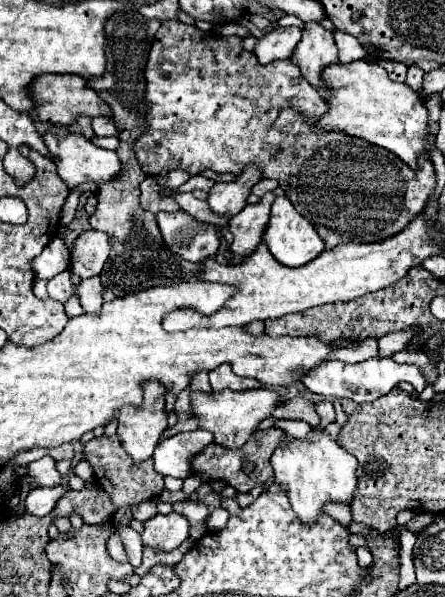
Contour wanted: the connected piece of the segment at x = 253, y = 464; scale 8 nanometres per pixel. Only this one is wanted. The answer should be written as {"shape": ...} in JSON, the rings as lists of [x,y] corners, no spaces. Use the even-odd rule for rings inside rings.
{"shape":[[[270,427],[264,431],[258,431],[258,435],[252,435],[250,441],[242,447],[242,449],[226,449],[222,445],[208,445],[204,447],[202,453],[192,457],[192,473],[200,475],[202,481],[222,481],[228,483],[230,487],[234,487],[238,493],[250,493],[256,485],[266,483],[272,477],[272,465],[270,465],[270,457],[274,453],[276,447],[282,445],[282,441],[286,439],[286,431],[278,429],[278,427]]]}

